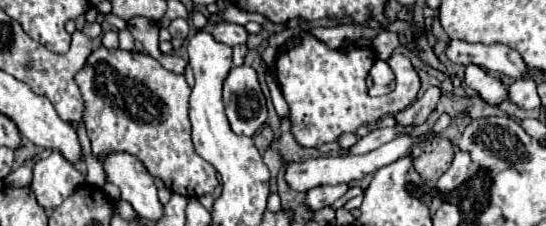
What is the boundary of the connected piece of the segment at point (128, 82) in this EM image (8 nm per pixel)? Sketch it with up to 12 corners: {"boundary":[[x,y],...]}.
{"boundary":[[101,45],[77,73],[93,155],[173,193],[219,185],[183,75]]}

